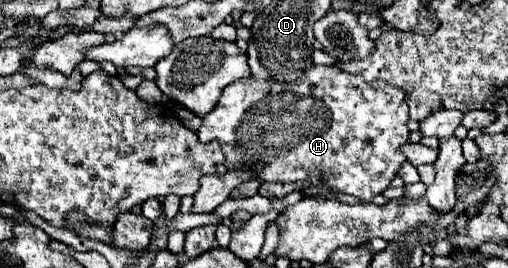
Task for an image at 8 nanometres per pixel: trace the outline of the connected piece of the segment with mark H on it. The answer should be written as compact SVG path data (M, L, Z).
M314 65L294 83L248 79L246 83L228 85L214 111L204 117L198 137L200 141L220 141L228 169L258 171L262 181L326 183L328 187L360 197L362 201L372 201L374 195L382 193L390 185L400 165L406 161L406 157L398 153L410 135L406 127L408 107L404 97L404 91L398 91L386 81L366 83L362 75L340 73L336 67Z

